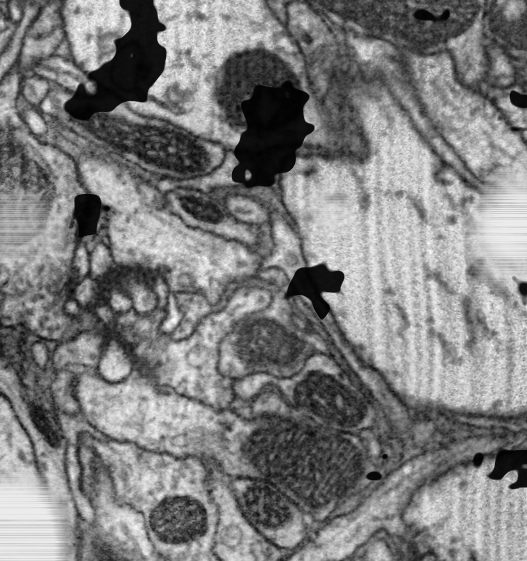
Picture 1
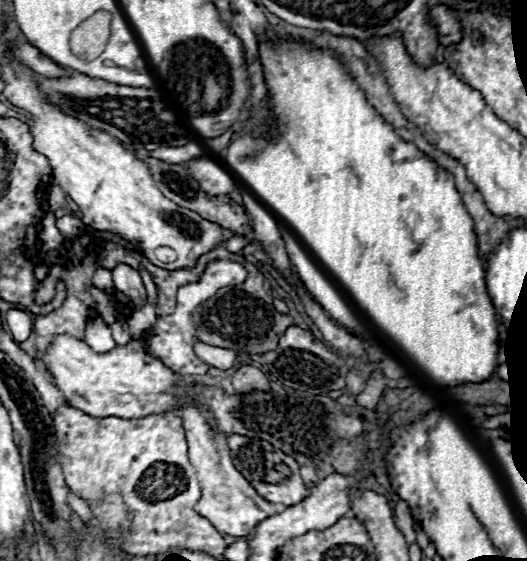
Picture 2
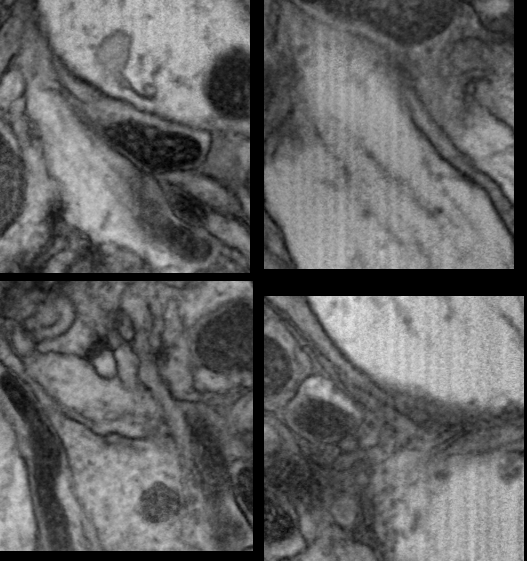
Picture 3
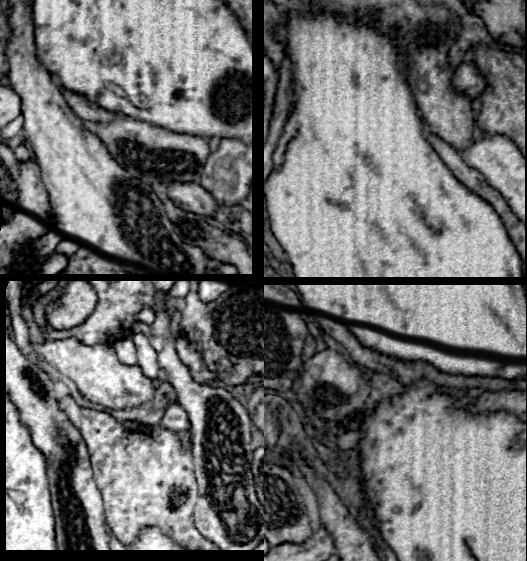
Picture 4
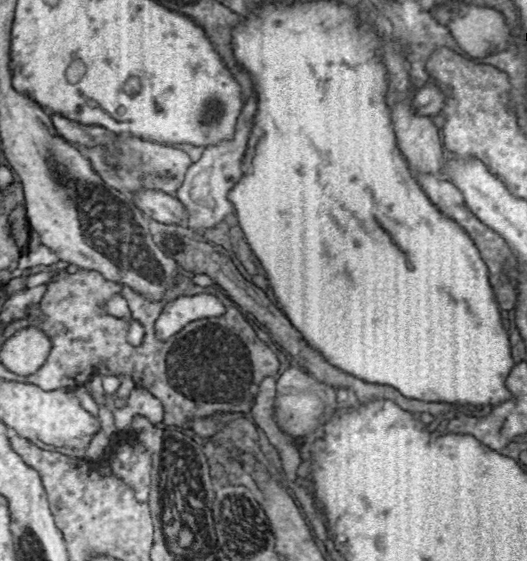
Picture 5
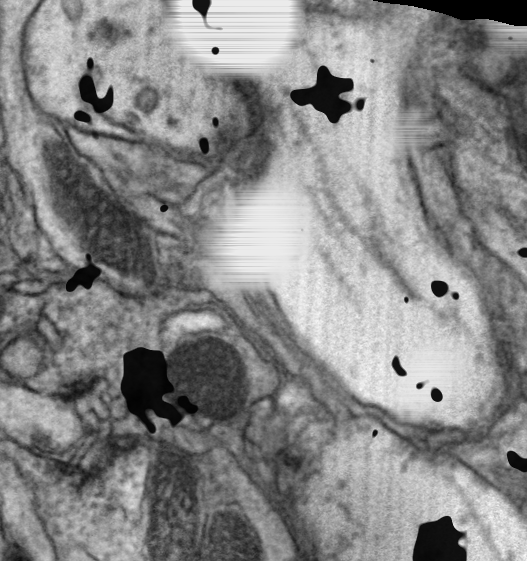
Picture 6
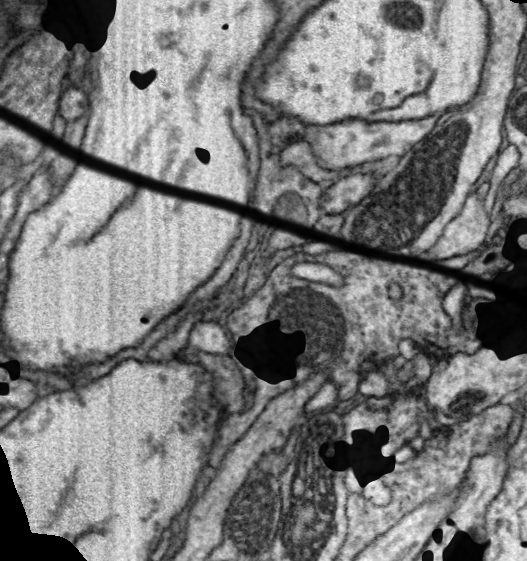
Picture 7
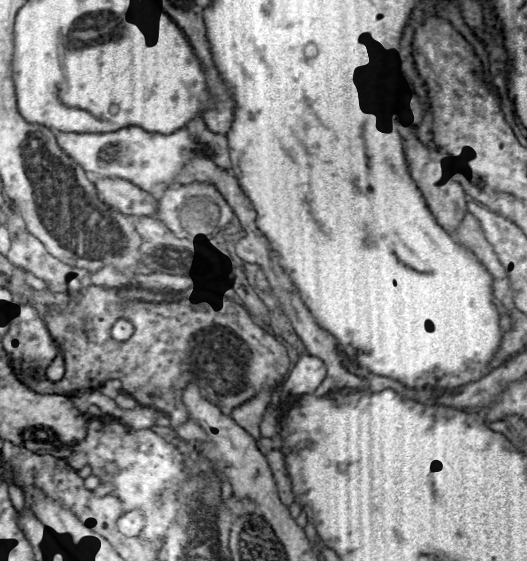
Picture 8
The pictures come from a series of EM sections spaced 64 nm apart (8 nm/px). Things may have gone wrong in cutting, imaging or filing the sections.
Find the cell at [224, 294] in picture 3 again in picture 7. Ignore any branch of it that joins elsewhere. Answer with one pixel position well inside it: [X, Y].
[317, 272]

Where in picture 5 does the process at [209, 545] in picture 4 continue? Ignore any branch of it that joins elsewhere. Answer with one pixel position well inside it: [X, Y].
[100, 517]

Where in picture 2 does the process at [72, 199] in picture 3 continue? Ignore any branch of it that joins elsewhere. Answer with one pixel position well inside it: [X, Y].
[113, 188]

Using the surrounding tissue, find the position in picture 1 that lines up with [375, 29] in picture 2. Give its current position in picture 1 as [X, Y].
[423, 51]

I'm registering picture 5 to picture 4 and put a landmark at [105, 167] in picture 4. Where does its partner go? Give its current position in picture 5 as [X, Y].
[87, 182]

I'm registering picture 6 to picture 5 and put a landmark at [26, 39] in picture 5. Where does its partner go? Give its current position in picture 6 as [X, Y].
[45, 45]

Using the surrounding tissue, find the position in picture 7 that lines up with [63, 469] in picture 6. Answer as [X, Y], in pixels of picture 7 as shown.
[434, 435]

